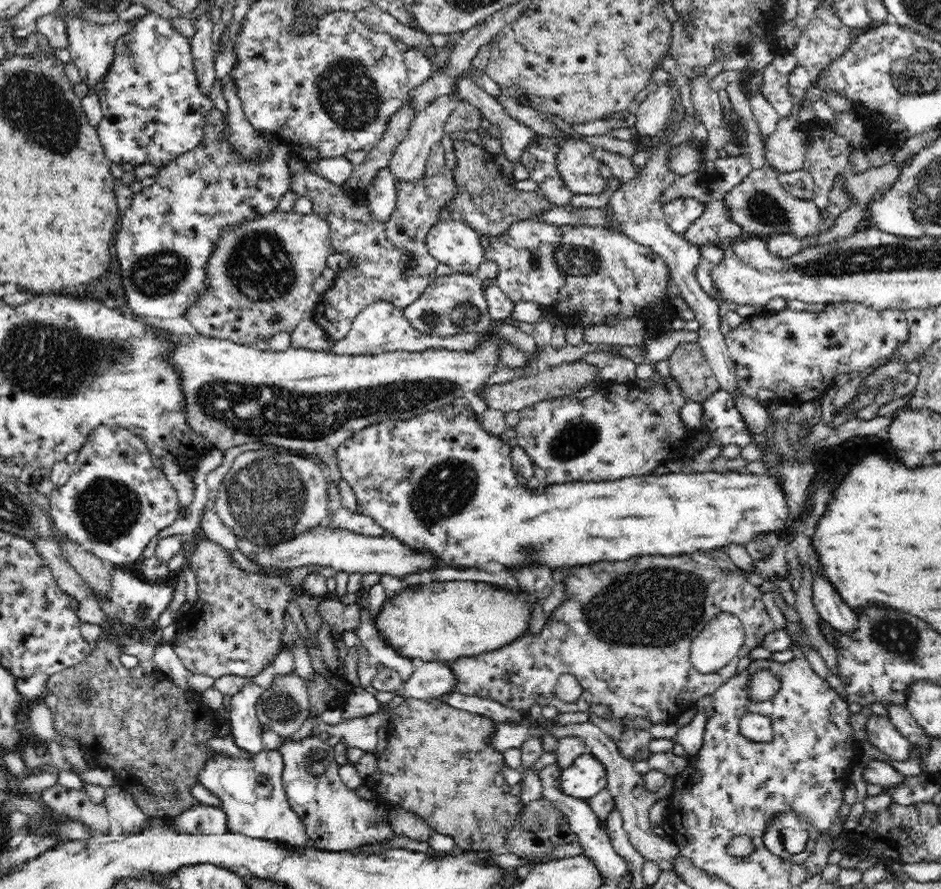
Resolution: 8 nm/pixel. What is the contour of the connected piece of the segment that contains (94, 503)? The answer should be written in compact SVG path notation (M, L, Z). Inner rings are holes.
M101 426L98 432L88 438L88 442L80 450L80 460L75 462L72 468L68 482L54 488L47 496L50 508L46 513L50 517L55 534L82 545L108 566L140 563L152 538L160 530L172 526L179 516L180 504L176 490L162 470L154 467L151 451L144 442L128 430Z

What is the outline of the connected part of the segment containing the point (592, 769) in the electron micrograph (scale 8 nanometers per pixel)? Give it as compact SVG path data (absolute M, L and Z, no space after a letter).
M594 753L583 754L562 774L562 790L578 799L591 799L608 788L608 768Z

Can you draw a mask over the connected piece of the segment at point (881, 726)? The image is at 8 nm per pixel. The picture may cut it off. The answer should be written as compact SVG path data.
M873 716L866 723L868 740L888 760L906 762L914 756L914 744L901 735L901 732L886 717Z

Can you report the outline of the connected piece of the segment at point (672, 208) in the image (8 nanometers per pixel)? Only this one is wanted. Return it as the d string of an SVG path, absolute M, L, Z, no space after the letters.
M688 198L676 200L674 204L662 208L662 211L670 229L678 235L683 235L704 214L705 206L700 200Z

